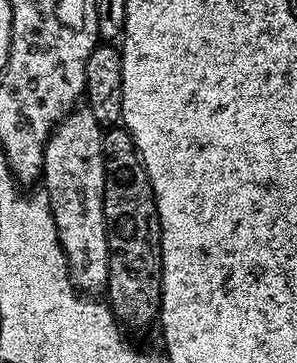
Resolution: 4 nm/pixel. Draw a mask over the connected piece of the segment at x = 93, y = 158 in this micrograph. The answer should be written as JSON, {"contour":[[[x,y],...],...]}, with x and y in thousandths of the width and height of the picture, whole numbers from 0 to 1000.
{"contour":[[[259,298],[189,339],[148,410],[145,501],[162,521],[162,570],[182,595],[195,661],[229,719],[242,785],[300,815],[333,813],[364,782],[364,642],[350,614],[350,358],[330,331],[316,331],[316,309]]]}

